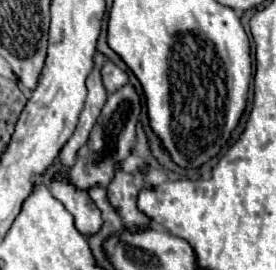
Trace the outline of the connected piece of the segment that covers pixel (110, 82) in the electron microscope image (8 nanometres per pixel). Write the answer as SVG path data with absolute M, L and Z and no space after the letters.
M105 62L101 68L101 76L103 76L103 84L107 88L107 94L119 90L119 86L125 86L129 82L129 76L125 70L121 70L115 62Z

